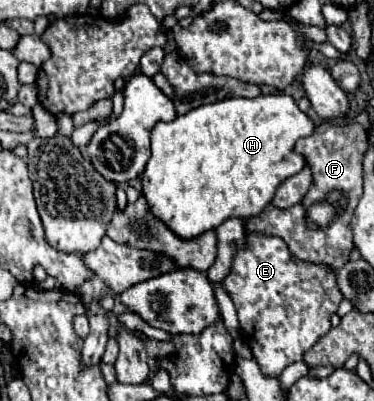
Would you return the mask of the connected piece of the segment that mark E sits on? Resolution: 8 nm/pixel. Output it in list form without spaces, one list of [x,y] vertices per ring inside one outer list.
[[[246,232],[246,248],[236,252],[232,270],[222,284],[236,306],[242,338],[248,342],[256,362],[268,376],[278,376],[288,364],[300,362],[304,352],[308,352],[324,334],[330,332],[330,316],[336,314],[338,304],[344,298],[336,284],[336,272],[330,266],[294,260],[288,244],[280,236],[266,236],[258,232]]]

